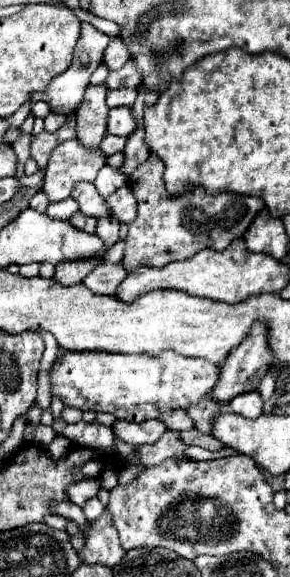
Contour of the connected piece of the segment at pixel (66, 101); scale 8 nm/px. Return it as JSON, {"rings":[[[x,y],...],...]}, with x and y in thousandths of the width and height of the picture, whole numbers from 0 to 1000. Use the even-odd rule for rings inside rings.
{"rings":[[[279,40],[279,61],[272,61],[272,71],[266,71],[266,81],[259,81],[259,95],[252,95],[252,109],[238,113],[238,120],[231,120],[224,127],[197,130],[197,133],[169,144],[169,154],[134,158],[128,165],[107,165],[100,175],[107,175],[107,179],[155,175],[155,179],[176,182],[176,192],[190,192],[190,196],[217,196],[217,199],[252,196],[252,192],[266,189],[266,182],[279,179],[279,172],[286,172],[286,158],[293,158],[293,151],[307,147],[314,127],[334,120],[334,113],[341,113],[348,102],[355,102],[355,88],[362,88],[369,75],[376,75],[376,64],[369,64],[369,61],[355,61],[348,54],[334,54],[334,50],[328,50],[321,43],[307,43],[307,40]]]}

